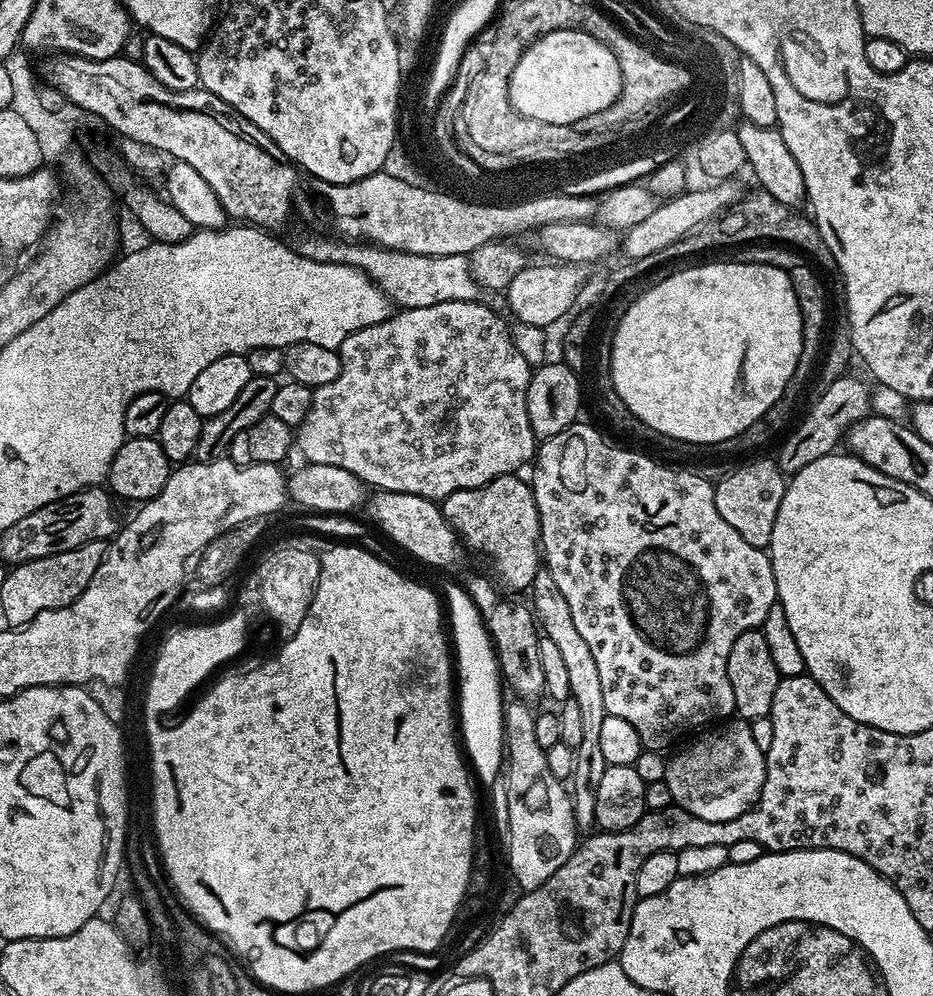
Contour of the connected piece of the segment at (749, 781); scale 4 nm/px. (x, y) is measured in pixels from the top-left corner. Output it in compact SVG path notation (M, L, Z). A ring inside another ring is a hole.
M739 718L729 719L727 722L721 723L716 726L713 732L701 731L693 744L688 744L676 757L671 757L668 760L668 769L664 775L664 781L666 786L670 786L670 794L672 795L672 803L677 808L685 808L690 814L698 814L698 818L706 818L706 822L726 822L727 820L733 820L738 818L742 814L746 814L754 807L754 805L759 801L760 792L764 789L764 751L762 751L754 743L754 734L752 733L752 725L747 720L741 720Z

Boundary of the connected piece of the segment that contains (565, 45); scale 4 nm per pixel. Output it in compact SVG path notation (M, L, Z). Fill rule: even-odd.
M554 30L529 44L522 58L518 58L518 66L514 66L512 77L508 79L508 100L512 108L527 119L572 124L609 108L619 98L623 85L620 58L602 42L578 30Z

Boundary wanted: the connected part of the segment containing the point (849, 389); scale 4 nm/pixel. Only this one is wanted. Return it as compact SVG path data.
M845 374L832 384L824 384L824 393L813 402L812 409L804 416L804 421L798 426L796 424L783 437L784 445L780 448L780 456L778 455L781 472L794 474L802 470L802 466L818 462L818 458L833 455L839 449L836 447L847 437L848 431L869 415L872 396L869 385L864 385L858 377L852 375Z

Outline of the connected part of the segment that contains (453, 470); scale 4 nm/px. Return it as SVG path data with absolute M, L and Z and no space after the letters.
M479 300L474 301L446 301L438 302L437 305L423 306L422 309L403 308L393 311L382 322L378 322L374 326L366 326L366 330L354 330L354 334L350 334L350 338L346 338L346 342L342 342L339 346L340 353L340 373L338 378L334 378L334 382L326 382L326 386L315 389L312 394L312 405L306 414L306 418L300 423L298 431L294 436L294 444L305 457L303 458L310 464L325 464L326 466L342 466L342 470L350 470L350 474L354 474L366 486L382 492L401 492L402 494L418 494L427 500L435 500L443 502L450 494L454 494L454 490L466 490L467 488L477 488L483 484L488 484L494 478L499 476L510 476L519 473L520 467L524 463L531 461L538 451L538 438L534 434L534 430L530 426L530 414L526 414L526 390L530 386L530 378L534 368L522 358L522 354L518 352L517 346L512 341L513 329L507 324L498 313L492 308L487 308L486 303Z

